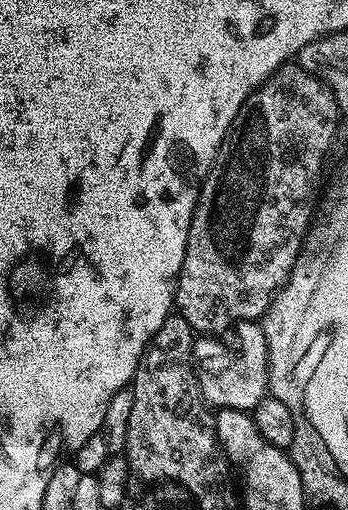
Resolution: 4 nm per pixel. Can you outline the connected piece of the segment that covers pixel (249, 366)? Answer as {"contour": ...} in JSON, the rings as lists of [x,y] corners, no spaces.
{"contour":[[[256,321],[238,322],[234,326],[235,333],[240,344],[236,353],[215,336],[200,335],[195,338],[190,357],[193,362],[196,360],[194,372],[200,379],[200,392],[209,406],[251,411],[269,392],[266,335],[262,325]]]}

